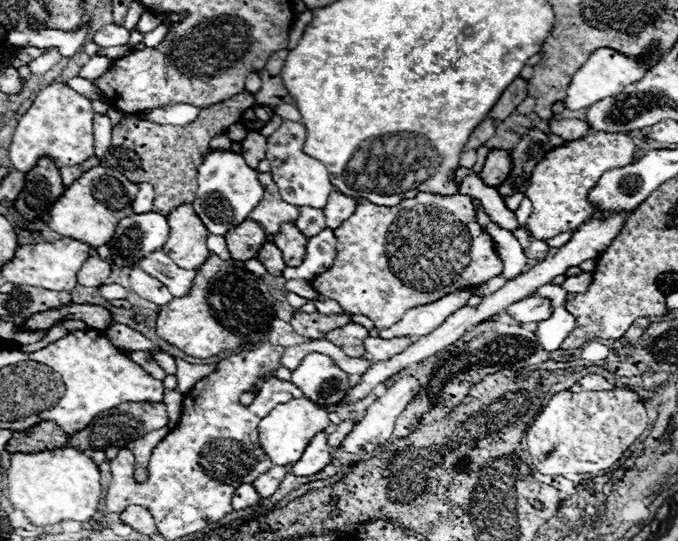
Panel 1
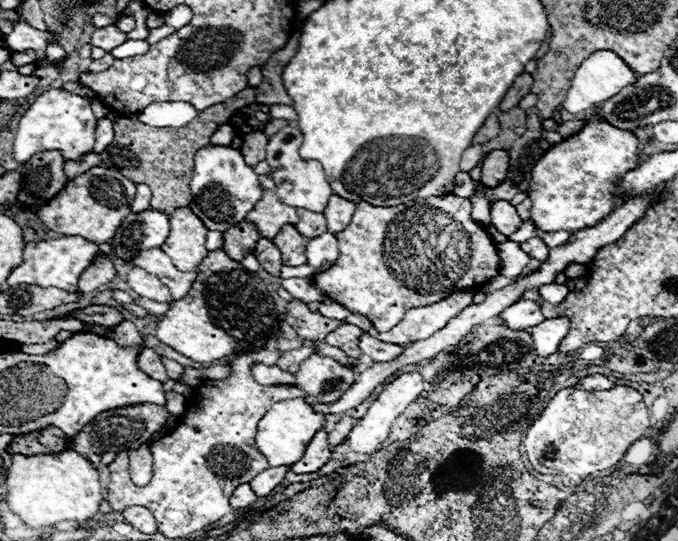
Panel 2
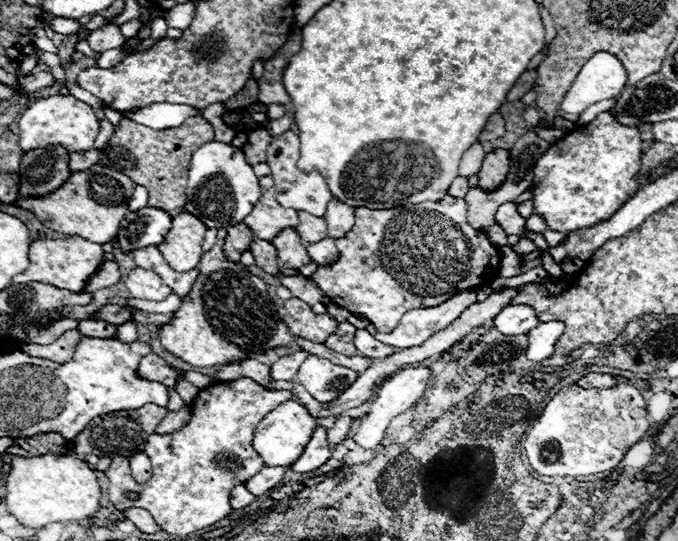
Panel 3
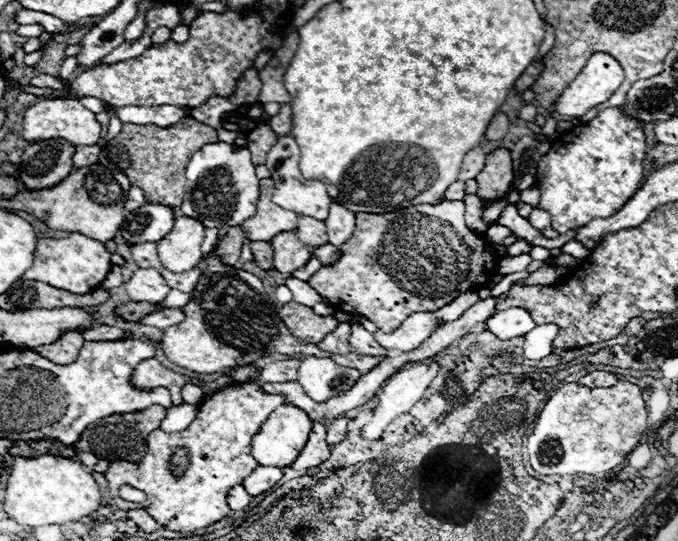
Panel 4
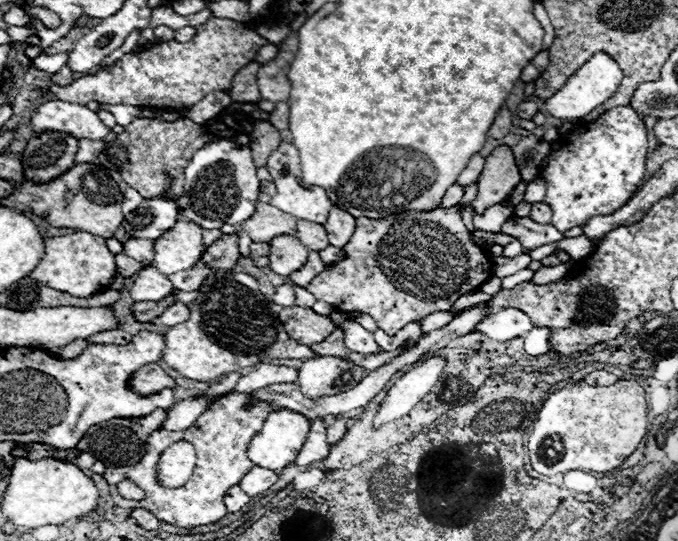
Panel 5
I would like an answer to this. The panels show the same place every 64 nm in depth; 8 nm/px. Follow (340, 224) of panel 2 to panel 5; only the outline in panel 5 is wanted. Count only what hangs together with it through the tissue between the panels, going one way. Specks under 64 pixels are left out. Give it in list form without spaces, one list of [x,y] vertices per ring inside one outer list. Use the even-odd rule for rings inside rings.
[[[332,206],[324,228],[326,228],[330,244],[336,246],[336,248],[344,248],[344,244],[348,244],[352,232],[356,228],[356,220],[348,212]]]

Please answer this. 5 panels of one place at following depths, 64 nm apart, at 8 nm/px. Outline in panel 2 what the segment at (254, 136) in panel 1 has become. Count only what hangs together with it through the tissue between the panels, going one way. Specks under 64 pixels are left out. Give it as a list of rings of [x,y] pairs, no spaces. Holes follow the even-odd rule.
[[[250,132],[244,136],[244,144],[240,148],[244,160],[248,166],[256,166],[258,162],[266,160],[266,144],[268,144],[268,136],[264,132]]]

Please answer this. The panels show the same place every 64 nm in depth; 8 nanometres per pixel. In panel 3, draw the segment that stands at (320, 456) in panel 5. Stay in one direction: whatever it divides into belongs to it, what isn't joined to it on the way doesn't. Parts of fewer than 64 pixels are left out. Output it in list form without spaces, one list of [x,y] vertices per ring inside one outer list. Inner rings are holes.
[[[316,426],[308,446],[304,448],[304,452],[300,456],[300,460],[296,460],[296,464],[292,464],[290,468],[294,472],[312,472],[312,470],[320,468],[322,464],[326,464],[330,454],[332,454],[332,450],[330,450],[328,440],[326,440],[326,428]]]

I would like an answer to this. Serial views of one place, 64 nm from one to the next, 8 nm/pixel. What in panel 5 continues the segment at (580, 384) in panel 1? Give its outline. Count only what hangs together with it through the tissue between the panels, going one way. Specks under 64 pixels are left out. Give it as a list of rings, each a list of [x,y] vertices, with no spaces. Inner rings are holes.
[[[596,370],[596,372],[590,372],[584,380],[588,384],[614,384],[618,378],[606,370]]]

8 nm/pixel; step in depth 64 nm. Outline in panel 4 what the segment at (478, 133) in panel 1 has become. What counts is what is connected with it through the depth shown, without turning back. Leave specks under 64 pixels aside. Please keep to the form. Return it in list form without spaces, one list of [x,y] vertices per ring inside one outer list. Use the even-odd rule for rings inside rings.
[[[498,112],[498,114],[494,114],[494,118],[492,118],[492,122],[490,122],[484,138],[488,138],[488,140],[500,140],[500,138],[504,138],[508,134],[508,128],[510,128],[508,116],[504,112]]]

